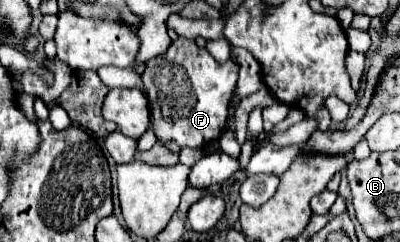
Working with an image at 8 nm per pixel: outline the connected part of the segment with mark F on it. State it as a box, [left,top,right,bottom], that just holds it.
[142,37,238,147]

